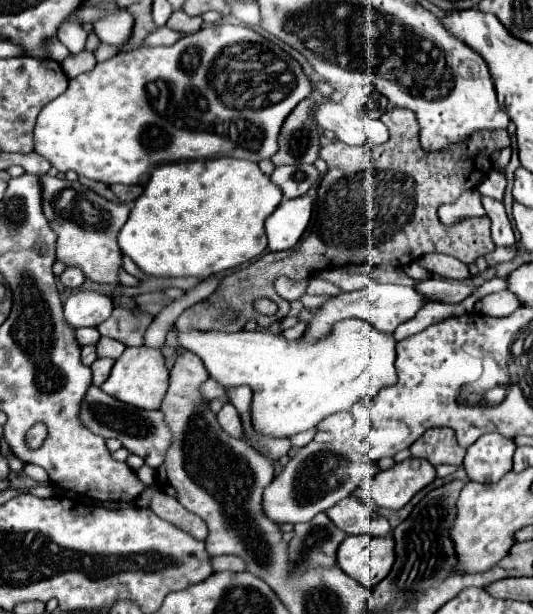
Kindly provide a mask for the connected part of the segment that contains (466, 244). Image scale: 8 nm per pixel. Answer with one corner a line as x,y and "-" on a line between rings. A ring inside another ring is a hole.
393,107
383,113
383,121
387,121
389,129
387,143
351,147
335,141
321,147
319,155
327,161
329,169
317,191
311,233
301,241
297,253
267,253
249,267
227,275
211,297
181,313
175,323
179,331
239,331
249,319
269,327
279,321
279,311
275,315
263,315
253,307
253,303
267,297
279,305
279,295
275,293
273,283
281,275
299,281
317,271
351,263
403,267
427,253
453,255
471,265
475,259
495,249
487,217
463,219
453,227
443,227
437,219
437,207
441,203
455,203
461,193
471,191
489,175
493,169
491,155
497,149
511,145
509,133
503,129
479,131
463,145
453,145
439,153
427,153
419,147
417,121
411,111
-
225,311
235,311
235,319
225,321

